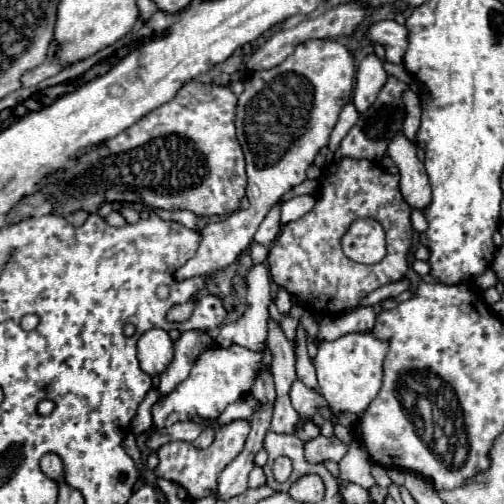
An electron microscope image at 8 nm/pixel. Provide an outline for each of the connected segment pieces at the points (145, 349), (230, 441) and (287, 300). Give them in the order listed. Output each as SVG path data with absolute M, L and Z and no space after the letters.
M163 329L147 331L137 343L139 365L151 377L161 375L167 369L167 365L173 361L173 351L173 341Z
M233 421L229 425L223 425L221 429L215 431L215 441L209 449L195 449L191 443L187 441L171 441L159 447L157 457L159 457L159 465L155 467L155 475L175 481L179 485L183 485L189 493L189 499L201 499L207 495L213 495L217 489L217 477L219 473L241 453L241 449L245 447L247 435L249 435L249 421Z
M279 289L279 291L277 291L277 301L275 301L275 303L277 303L281 315L287 315L289 309L291 309L291 295L289 295L285 289Z

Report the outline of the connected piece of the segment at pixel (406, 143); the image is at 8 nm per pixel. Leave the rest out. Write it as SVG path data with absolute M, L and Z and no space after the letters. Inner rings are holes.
M397 133L393 141L389 141L387 155L395 161L399 175L401 175L401 193L403 199L417 209L425 209L431 199L431 189L429 189L429 179L425 173L425 165L419 161L415 153L417 145L409 141L403 133Z

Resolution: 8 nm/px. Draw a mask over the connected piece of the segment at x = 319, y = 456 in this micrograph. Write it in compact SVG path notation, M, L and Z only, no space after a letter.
M323 437L305 441L305 461L323 463L323 461L341 461L347 453L347 445L337 437Z

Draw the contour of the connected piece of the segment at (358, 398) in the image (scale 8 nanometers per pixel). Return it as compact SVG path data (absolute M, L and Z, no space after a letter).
M349 333L335 341L323 341L315 357L319 393L325 397L329 409L339 413L363 413L377 397L383 379L383 359L387 343L377 341L371 333Z

